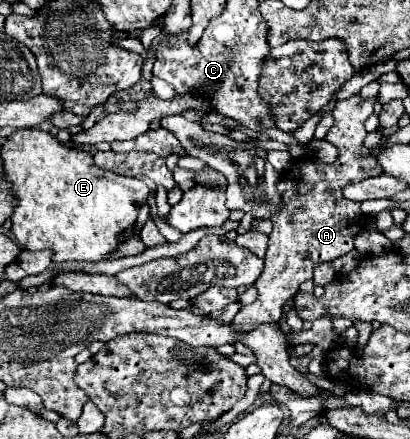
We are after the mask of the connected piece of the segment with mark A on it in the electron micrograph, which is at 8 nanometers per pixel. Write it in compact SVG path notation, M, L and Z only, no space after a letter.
M357 94L347 98L347 100L339 100L335 110L333 110L333 118L335 118L335 124L333 128L327 132L325 140L329 144L333 144L337 150L339 150L339 156L333 164L323 164L319 158L315 156L303 156L303 158L297 158L291 166L289 172L285 172L281 176L281 180L277 182L277 190L281 190L281 210L277 214L273 214L271 222L273 222L273 232L269 234L269 248L267 248L267 256L265 256L265 270L261 274L261 278L255 282L257 290L259 290L259 296L253 304L241 308L235 316L235 326L243 328L243 330L249 330L253 328L255 324L263 324L263 322L277 322L283 314L283 304L293 298L293 294L297 294L299 290L299 284L313 278L313 270L315 266L323 264L323 262L333 262L335 258L355 250L355 236L365 228L365 222L369 220L357 202L349 202L341 190L347 186L347 184L355 184L357 182L357 150L367 150L363 146L363 140L365 140L365 128L363 128L363 122L373 114L373 102L375 98L371 100L361 100Z

